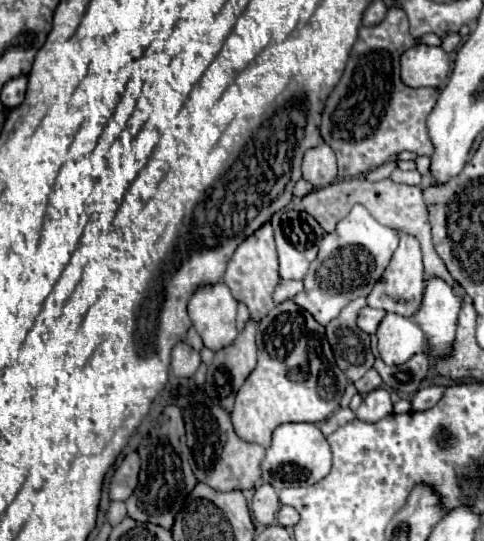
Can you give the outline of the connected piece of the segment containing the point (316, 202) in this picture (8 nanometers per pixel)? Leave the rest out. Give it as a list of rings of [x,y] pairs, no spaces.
[[[355,178],[355,180],[347,180],[347,182],[335,182],[335,184],[329,184],[321,190],[315,190],[311,194],[307,194],[303,198],[303,206],[305,206],[305,212],[309,212],[325,232],[333,232],[335,224],[345,218],[349,214],[349,210],[355,206],[355,204],[363,204],[371,216],[381,222],[383,226],[389,226],[401,234],[411,234],[419,240],[421,244],[421,252],[423,252],[423,266],[425,266],[425,276],[427,278],[441,278],[445,280],[447,284],[455,286],[451,274],[447,272],[445,264],[441,262],[441,258],[437,256],[433,244],[431,244],[431,226],[429,226],[429,218],[427,218],[427,210],[425,210],[425,204],[423,204],[423,196],[421,196],[421,188],[415,188],[415,186],[407,186],[407,184],[397,184],[389,178],[381,180],[381,182],[367,182],[363,178]]]

